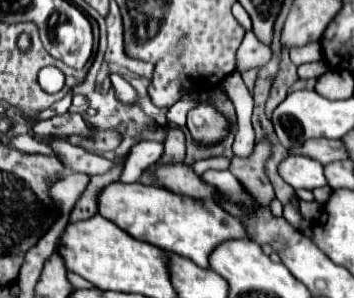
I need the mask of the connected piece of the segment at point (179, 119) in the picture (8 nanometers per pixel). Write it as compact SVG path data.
M177 101L166 113L167 123L172 122L178 127L185 125L188 112L196 105L198 105L198 101Z

